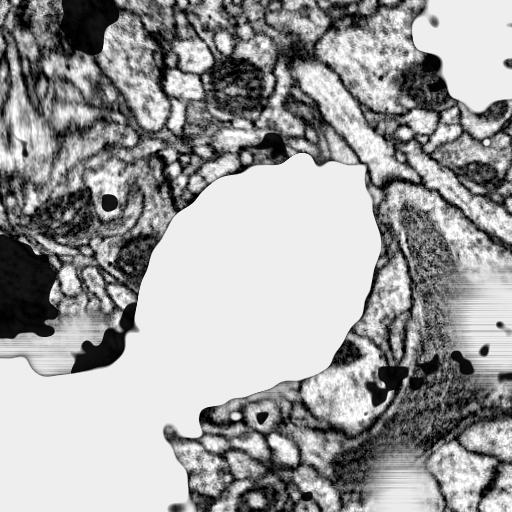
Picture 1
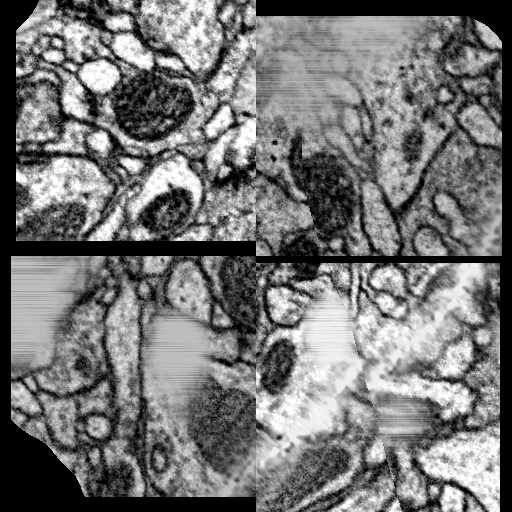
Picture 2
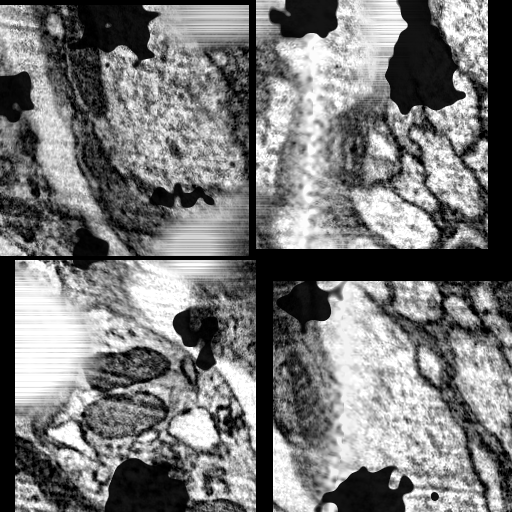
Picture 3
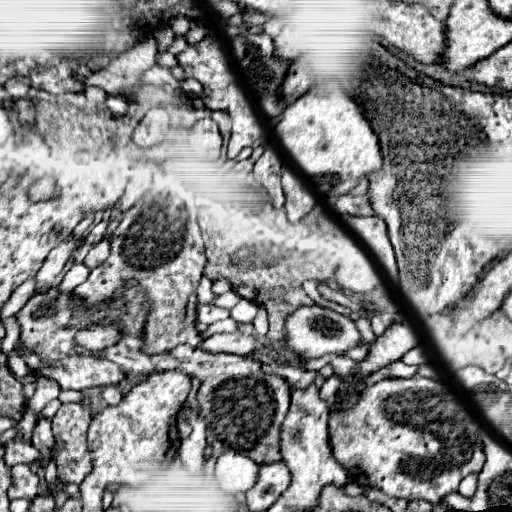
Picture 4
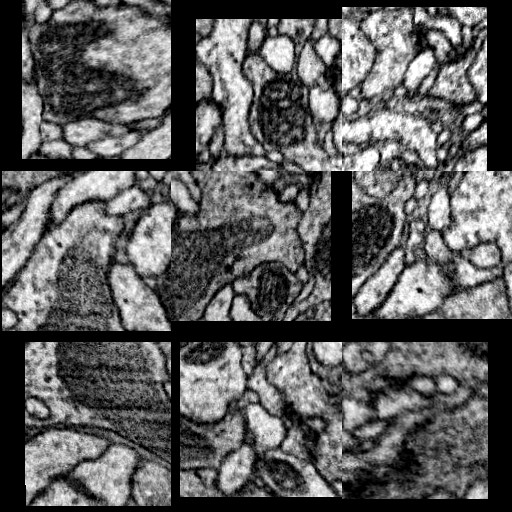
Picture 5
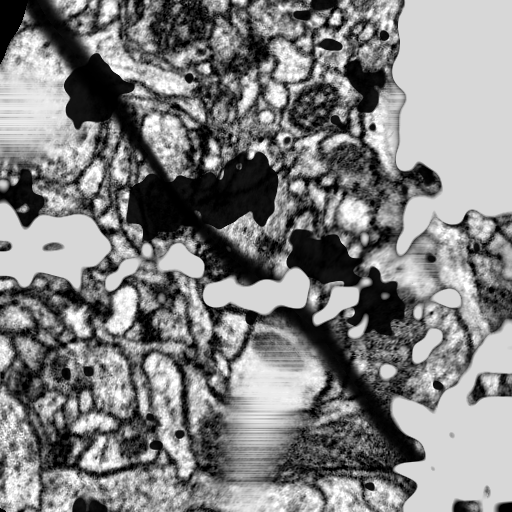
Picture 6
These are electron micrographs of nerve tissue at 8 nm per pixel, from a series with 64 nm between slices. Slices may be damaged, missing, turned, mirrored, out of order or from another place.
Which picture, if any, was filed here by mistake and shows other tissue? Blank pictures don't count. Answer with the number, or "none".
3

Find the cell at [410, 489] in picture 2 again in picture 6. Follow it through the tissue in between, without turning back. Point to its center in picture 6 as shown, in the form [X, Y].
[166, 392]

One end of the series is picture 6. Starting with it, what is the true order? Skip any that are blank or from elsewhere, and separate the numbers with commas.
6, 1, 5, 4, 2

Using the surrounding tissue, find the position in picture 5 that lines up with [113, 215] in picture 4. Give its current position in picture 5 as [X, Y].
[408, 245]

